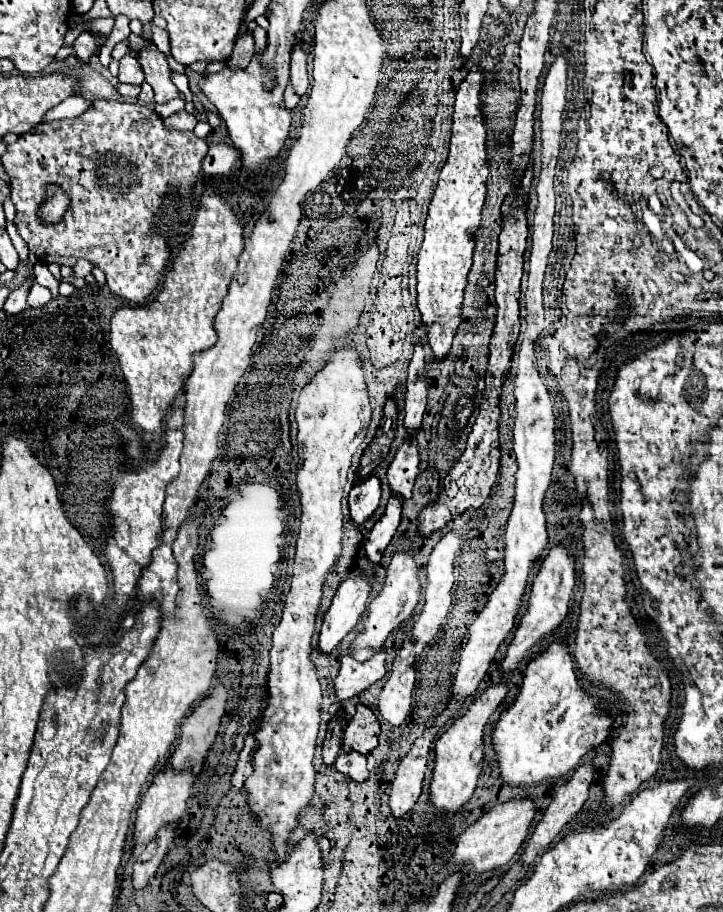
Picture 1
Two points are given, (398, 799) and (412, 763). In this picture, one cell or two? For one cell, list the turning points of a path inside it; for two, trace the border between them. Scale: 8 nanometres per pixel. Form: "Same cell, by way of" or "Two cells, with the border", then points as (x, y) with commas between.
Same cell, by way of (405, 781)

